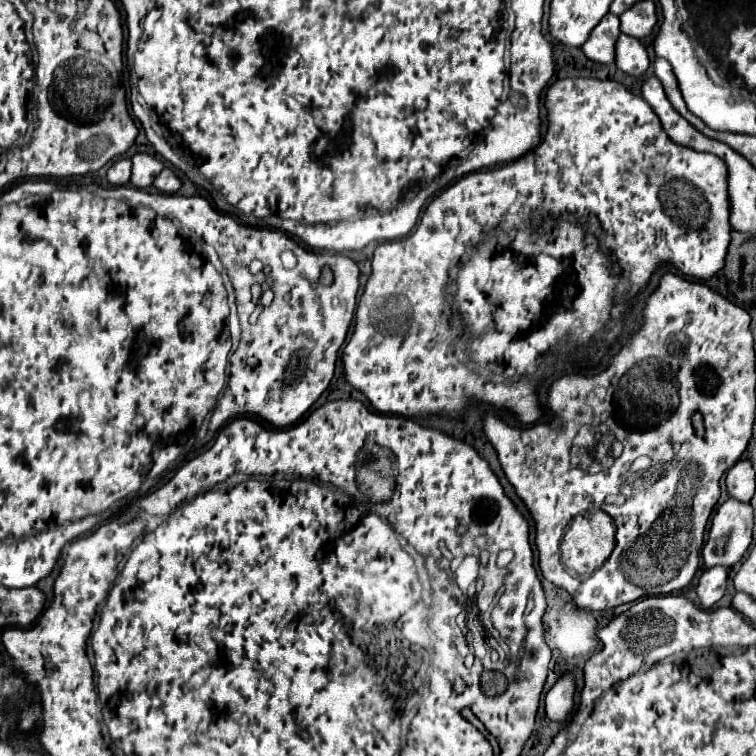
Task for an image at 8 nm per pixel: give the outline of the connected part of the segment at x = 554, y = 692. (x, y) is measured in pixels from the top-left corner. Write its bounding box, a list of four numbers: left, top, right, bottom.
[546,674,574,722]

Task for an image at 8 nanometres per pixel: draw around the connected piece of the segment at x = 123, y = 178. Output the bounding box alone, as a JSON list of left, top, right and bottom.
[108,158,132,186]

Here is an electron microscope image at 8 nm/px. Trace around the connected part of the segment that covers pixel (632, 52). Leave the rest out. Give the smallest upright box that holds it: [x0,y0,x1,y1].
[616,34,650,76]

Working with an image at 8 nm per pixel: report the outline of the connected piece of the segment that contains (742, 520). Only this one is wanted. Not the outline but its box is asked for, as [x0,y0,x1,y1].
[702,498,754,568]

